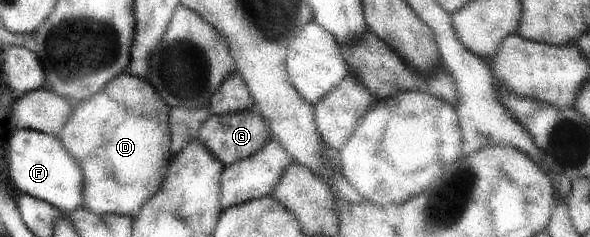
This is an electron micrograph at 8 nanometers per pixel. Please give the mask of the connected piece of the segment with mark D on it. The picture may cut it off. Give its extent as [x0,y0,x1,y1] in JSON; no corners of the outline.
[61,72,171,217]

